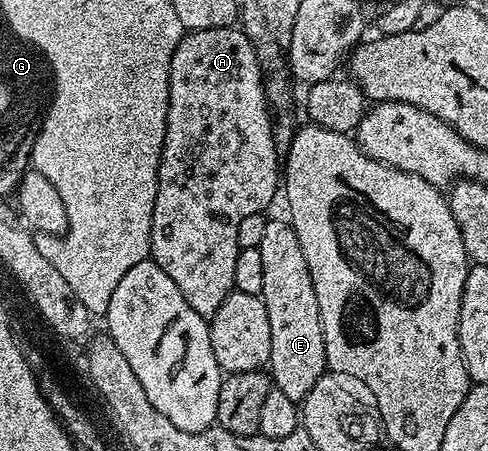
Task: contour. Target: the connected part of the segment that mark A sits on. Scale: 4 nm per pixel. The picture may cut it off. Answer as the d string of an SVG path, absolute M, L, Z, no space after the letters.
M232 26L227 28L199 29L186 31L171 54L169 67L169 101L167 102L167 118L165 119L165 145L161 147L161 161L157 171L157 197L151 218L151 238L149 239L149 256L179 286L183 298L191 305L195 314L212 318L215 310L223 304L223 298L234 291L235 258L237 257L237 231L239 222L247 218L247 214L264 213L265 207L273 200L273 195L279 192L279 157L273 141L273 125L269 104L265 100L265 86L261 75L261 67L257 61L255 50L247 38L244 27Z

